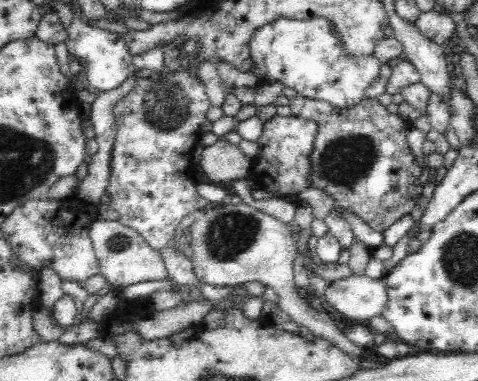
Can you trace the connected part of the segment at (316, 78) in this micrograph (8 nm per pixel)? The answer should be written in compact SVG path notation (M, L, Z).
M322 17L300 21L279 18L259 28L251 40L251 60L253 72L259 76L261 82L278 82L285 87L293 88L299 96L312 100L328 102L336 108L352 108L365 98L365 90L378 74L381 64L372 56L350 57L344 54L340 39L328 27L328 21Z

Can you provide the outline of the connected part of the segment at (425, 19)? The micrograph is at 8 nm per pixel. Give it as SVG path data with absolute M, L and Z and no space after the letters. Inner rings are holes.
M438 8L422 13L415 25L422 35L436 44L444 45L447 41L456 40L454 21L450 15L439 12Z

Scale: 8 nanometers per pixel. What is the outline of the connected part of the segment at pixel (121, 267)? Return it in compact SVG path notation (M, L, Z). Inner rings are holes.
M96 220L90 224L89 236L90 241L92 241L94 254L99 262L101 274L104 275L105 279L115 287L122 288L142 281L169 279L168 271L166 271L164 267L164 261L161 257L161 254L158 253L158 251L153 251L152 247L150 247L148 243L144 242L136 230L133 230L126 225L122 225L119 221L110 222L108 220Z

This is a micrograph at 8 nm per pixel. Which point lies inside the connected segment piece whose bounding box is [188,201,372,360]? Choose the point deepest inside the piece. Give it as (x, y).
(232, 244)

